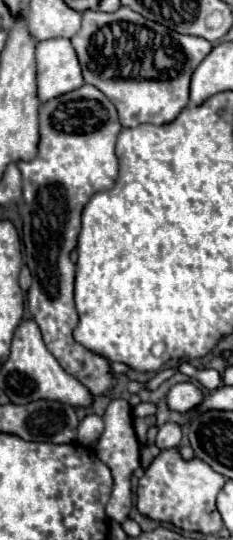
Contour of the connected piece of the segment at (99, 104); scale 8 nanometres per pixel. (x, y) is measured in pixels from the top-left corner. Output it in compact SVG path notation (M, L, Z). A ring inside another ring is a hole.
M82 85L76 91L40 105L38 113L38 155L32 161L18 163L24 191L22 243L26 247L26 265L32 271L28 307L32 319L40 327L44 345L56 357L60 367L88 387L92 395L100 395L114 387L114 379L108 361L86 351L72 337L72 331L78 325L78 313L74 307L76 265L70 261L70 253L78 243L84 205L92 195L112 189L118 179L114 143L122 125L108 97L90 85Z

